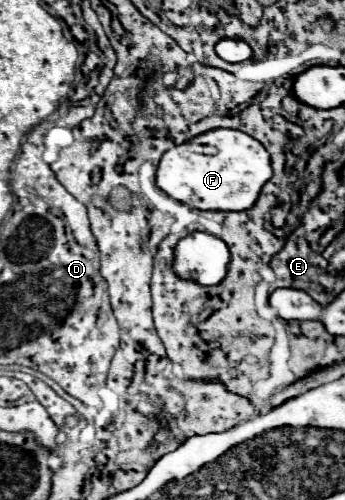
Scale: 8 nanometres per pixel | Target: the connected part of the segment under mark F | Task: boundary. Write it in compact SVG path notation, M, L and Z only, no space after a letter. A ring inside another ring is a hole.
M213 129L183 145L171 147L161 157L157 167L157 187L169 197L195 209L247 211L255 205L261 187L271 175L271 157L257 139L235 129ZM199 149L215 149L215 153Z

